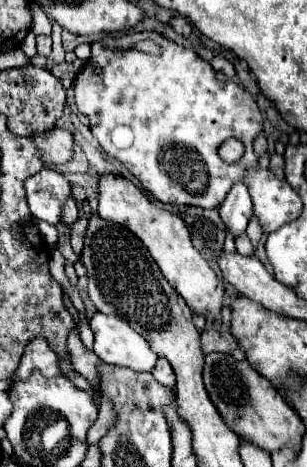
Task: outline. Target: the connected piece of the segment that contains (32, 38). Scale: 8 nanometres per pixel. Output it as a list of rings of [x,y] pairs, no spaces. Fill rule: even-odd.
[[[30,31],[21,42],[20,47],[29,58],[33,58],[37,54],[36,35]]]

